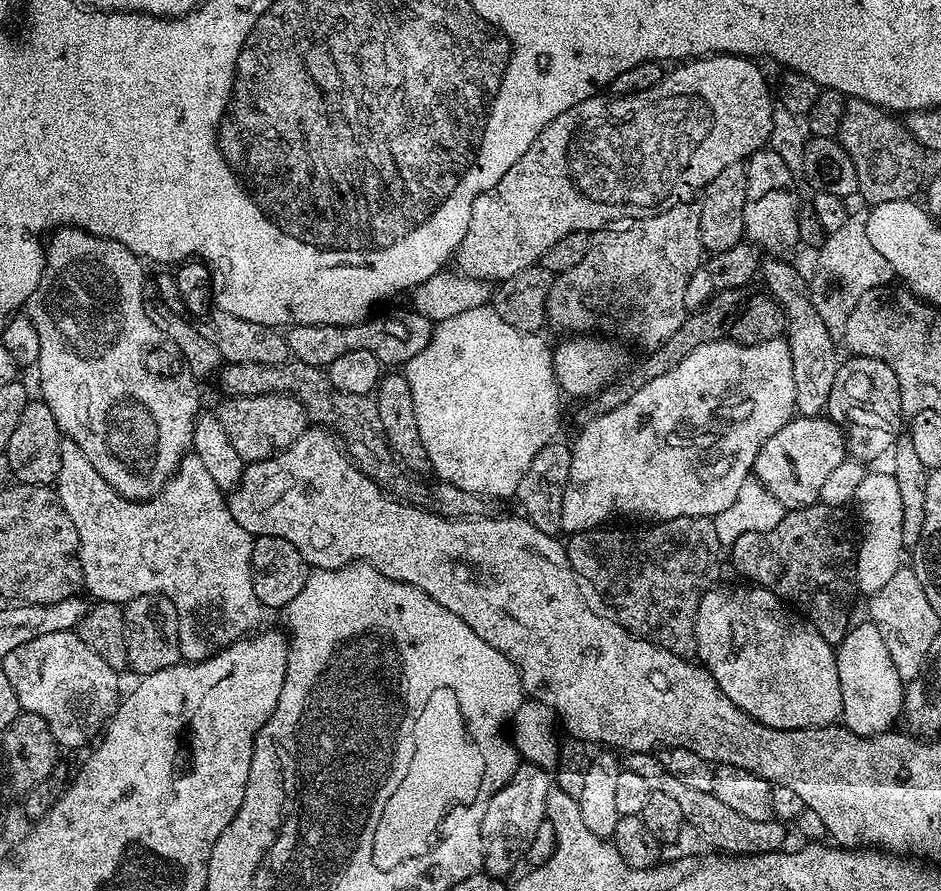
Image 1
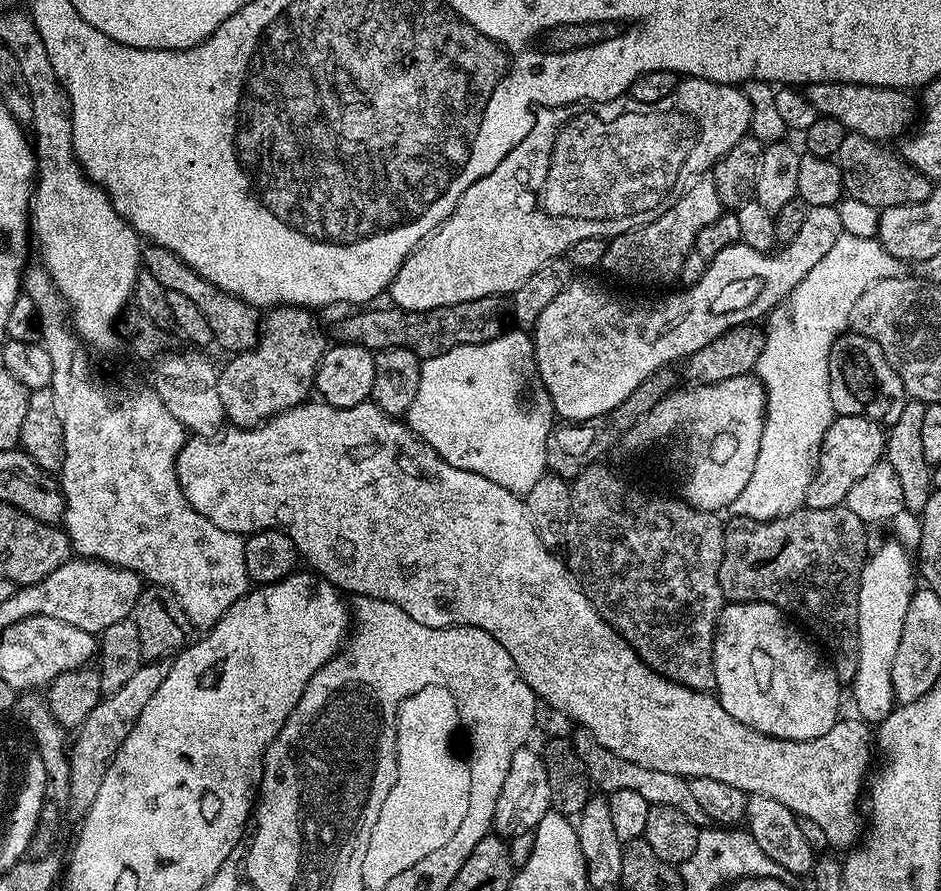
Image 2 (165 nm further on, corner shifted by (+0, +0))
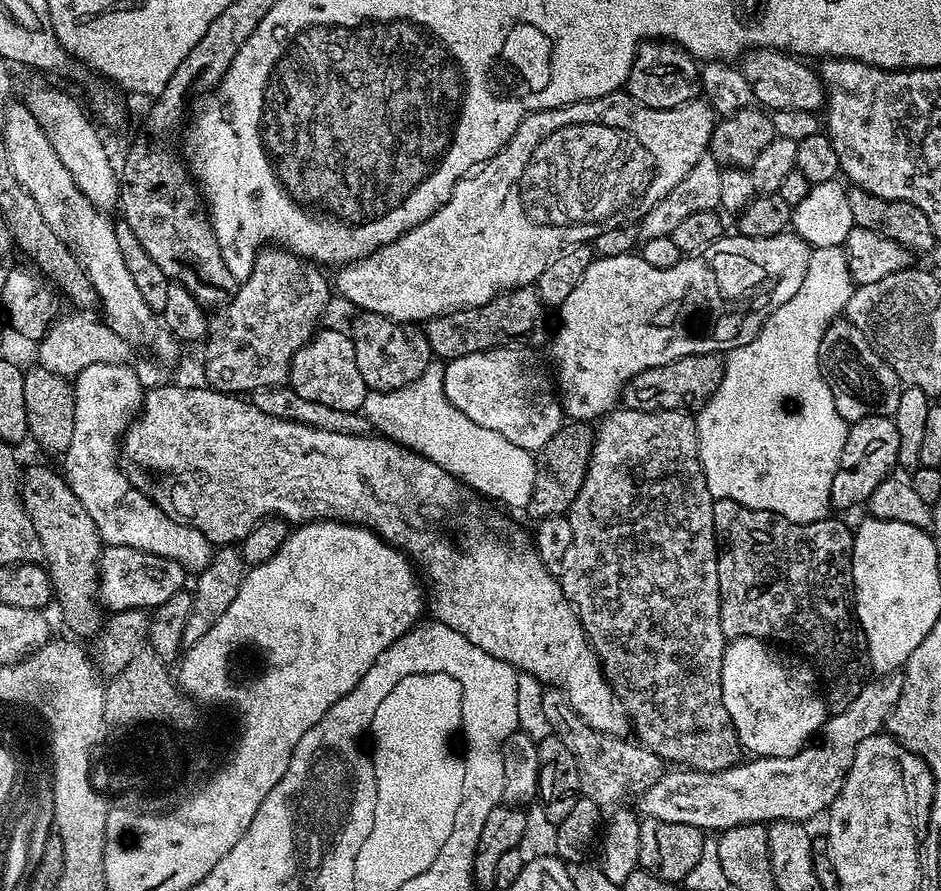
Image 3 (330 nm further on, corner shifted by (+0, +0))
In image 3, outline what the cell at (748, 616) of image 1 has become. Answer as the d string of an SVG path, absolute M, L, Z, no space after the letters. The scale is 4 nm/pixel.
M743 636L727 641L722 658L722 702L734 722L741 749L745 753L752 752L748 754L756 758L782 758L798 754L819 733L830 712L821 689L820 692L816 689L817 673L811 667L808 669L806 665L799 664L788 656L779 656L772 648L775 647L767 640Z

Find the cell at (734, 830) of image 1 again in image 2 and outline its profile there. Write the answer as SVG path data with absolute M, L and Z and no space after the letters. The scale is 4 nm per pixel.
M580 730L577 733L577 736L573 735L571 737L572 744L576 747L578 758L582 758L582 762L586 766L588 777L592 779L593 785L601 793L638 790L638 794L642 794L642 798L646 798L646 802L650 806L654 804L674 806L674 810L682 810L682 814L686 814L686 818L693 820L697 826L705 823L706 817L702 806L698 806L694 794L690 794L690 786L685 777L662 774L662 770L650 770L638 766L634 762L626 762L626 758L618 758L618 754L614 754L600 744L593 742L587 732Z

